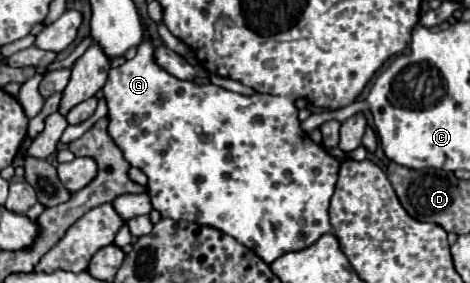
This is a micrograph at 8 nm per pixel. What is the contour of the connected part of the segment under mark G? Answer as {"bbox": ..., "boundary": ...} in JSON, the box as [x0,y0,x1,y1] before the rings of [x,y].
{"bbox":[103,26,339,264],"boundary":[[[143,26],[143,42],[137,46],[137,56],[133,60],[127,60],[125,64],[113,68],[109,72],[107,84],[103,86],[103,94],[107,100],[107,108],[109,108],[109,136],[113,138],[113,142],[119,146],[119,150],[123,152],[125,160],[135,166],[141,168],[147,176],[149,176],[149,184],[147,184],[147,192],[151,196],[153,208],[161,212],[163,218],[173,218],[173,220],[189,220],[189,222],[197,222],[197,224],[207,224],[213,228],[219,228],[221,232],[227,232],[229,236],[233,236],[235,240],[239,240],[241,244],[247,244],[259,258],[263,258],[267,264],[271,264],[275,258],[279,258],[285,252],[293,252],[293,250],[301,250],[311,246],[313,242],[317,242],[319,236],[331,232],[331,224],[329,224],[329,198],[333,194],[335,182],[337,182],[337,170],[339,170],[339,160],[329,156],[319,144],[315,144],[303,130],[297,118],[297,106],[283,98],[283,96],[269,96],[269,94],[253,94],[253,96],[243,96],[243,94],[235,94],[229,92],[225,88],[219,88],[211,82],[205,84],[195,84],[195,82],[185,82],[179,80],[175,76],[171,76],[169,72],[165,72],[157,62],[155,62],[155,46],[151,42],[151,34],[147,32],[147,28]]]}

